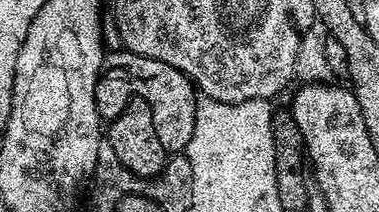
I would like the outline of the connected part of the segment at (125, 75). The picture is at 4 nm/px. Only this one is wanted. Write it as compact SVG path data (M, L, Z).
M118 50L104 57L103 67L97 74L95 102L97 114L102 121L113 120L125 108L127 101L140 98L151 106L155 130L159 142L170 153L188 149L193 140L197 121L198 93L195 85L185 73L164 64L162 60L140 56L134 52Z

